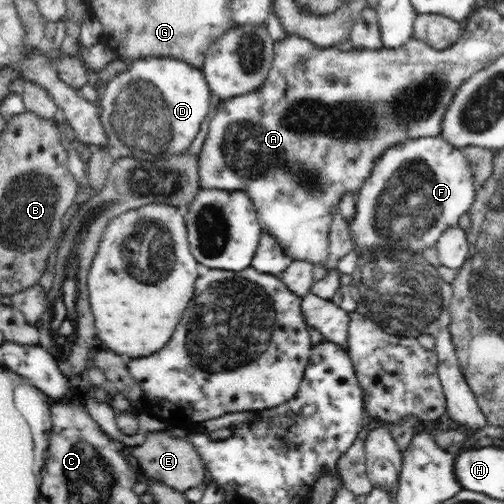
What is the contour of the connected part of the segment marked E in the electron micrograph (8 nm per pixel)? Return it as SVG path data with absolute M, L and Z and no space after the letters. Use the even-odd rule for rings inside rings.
M153 430L144 435L144 443L130 452L140 469L145 471L158 482L168 483L172 488L184 492L192 486L202 486L204 482L205 462L202 460L195 446L186 438L174 436L170 431Z

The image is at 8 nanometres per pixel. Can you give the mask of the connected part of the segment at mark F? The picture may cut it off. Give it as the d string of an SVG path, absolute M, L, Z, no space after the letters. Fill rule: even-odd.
M441 135L424 137L422 139L408 139L404 143L390 147L386 156L380 156L372 164L369 178L362 184L356 200L356 214L348 220L348 232L352 249L357 254L370 252L378 247L402 248L408 252L421 254L424 248L434 247L444 230L458 226L458 220L463 214L468 214L473 206L477 187L472 169L464 154L452 144L446 142Z

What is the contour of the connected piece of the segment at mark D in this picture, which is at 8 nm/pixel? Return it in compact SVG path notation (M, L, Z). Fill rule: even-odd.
M144 58L114 76L105 88L97 113L114 159L135 157L154 161L188 152L202 123L210 114L213 97L202 70L174 58Z

